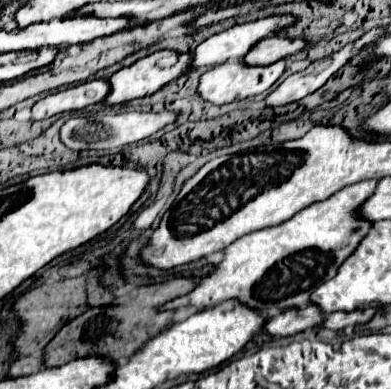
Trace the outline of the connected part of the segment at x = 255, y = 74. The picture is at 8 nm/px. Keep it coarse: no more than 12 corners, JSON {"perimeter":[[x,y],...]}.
{"perimeter":[[285,59],[249,67],[221,63],[201,75],[197,93],[213,105],[265,93]]}

